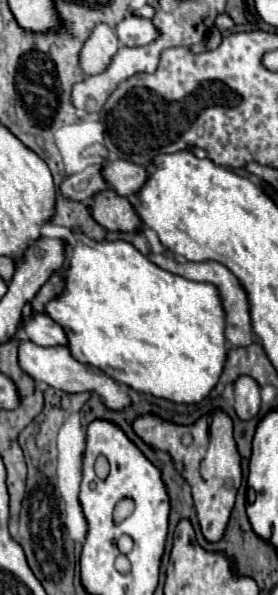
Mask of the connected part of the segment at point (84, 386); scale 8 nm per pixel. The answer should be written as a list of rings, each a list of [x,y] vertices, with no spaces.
[[[21,340],[21,346],[19,346],[19,364],[21,364],[21,368],[29,376],[33,376],[39,382],[49,384],[55,390],[63,390],[63,392],[69,392],[69,394],[75,394],[75,392],[97,394],[101,398],[101,402],[105,404],[105,408],[109,408],[113,412],[121,412],[121,410],[125,410],[125,408],[129,408],[133,404],[129,392],[123,390],[113,378],[109,378],[101,370],[95,370],[93,366],[81,364],[79,360],[75,360],[71,356],[71,352],[65,346],[43,348],[43,346],[33,344],[31,340]]]

